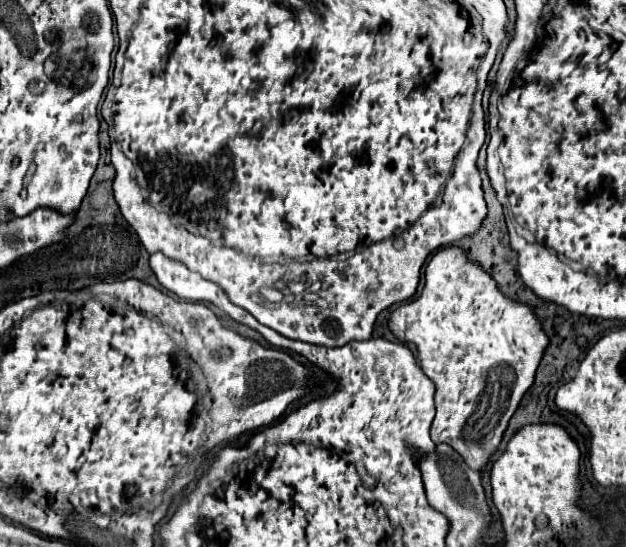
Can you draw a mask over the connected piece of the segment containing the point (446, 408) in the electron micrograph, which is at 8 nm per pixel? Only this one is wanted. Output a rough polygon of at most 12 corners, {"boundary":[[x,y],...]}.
{"boundary":[[462,249],[390,329],[436,387],[432,441],[480,471],[548,345]]}

